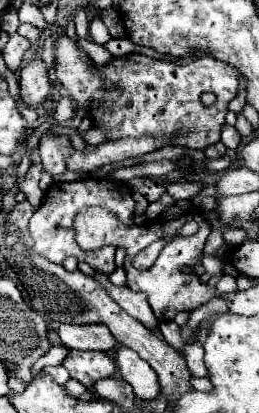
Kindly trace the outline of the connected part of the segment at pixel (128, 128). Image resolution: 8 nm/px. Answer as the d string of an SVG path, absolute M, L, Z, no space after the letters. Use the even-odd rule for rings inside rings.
M61 36L55 44L55 78L59 84L63 84L69 92L69 96L77 102L79 108L87 108L91 114L91 120L97 128L103 128L107 134L107 140L119 140L119 138L141 138L141 136L157 136L157 134L169 134L175 136L173 146L193 148L193 150L205 150L205 146L213 146L213 142L221 140L221 128L225 124L227 104L237 96L239 78L241 72L235 66L229 66L227 62L213 62L213 58L197 56L187 64L171 64L165 60L149 58L143 54L127 54L127 56L115 56L111 62L97 66L85 50L81 50L69 36ZM203 92L215 92L217 102L213 106L201 104Z

